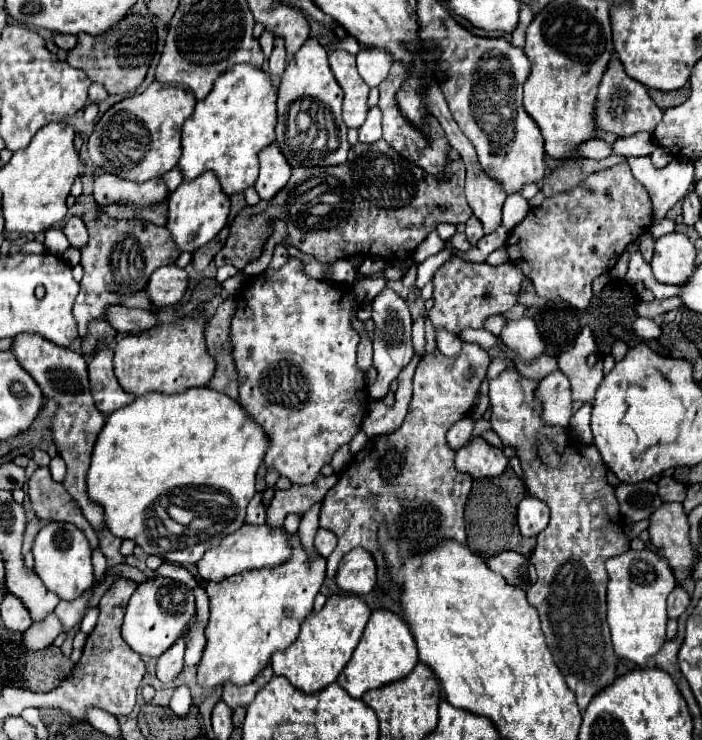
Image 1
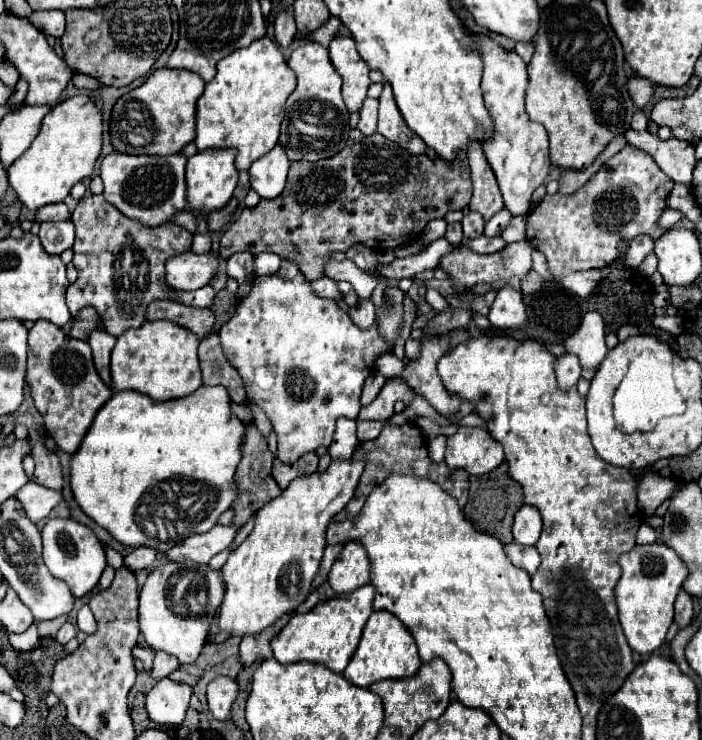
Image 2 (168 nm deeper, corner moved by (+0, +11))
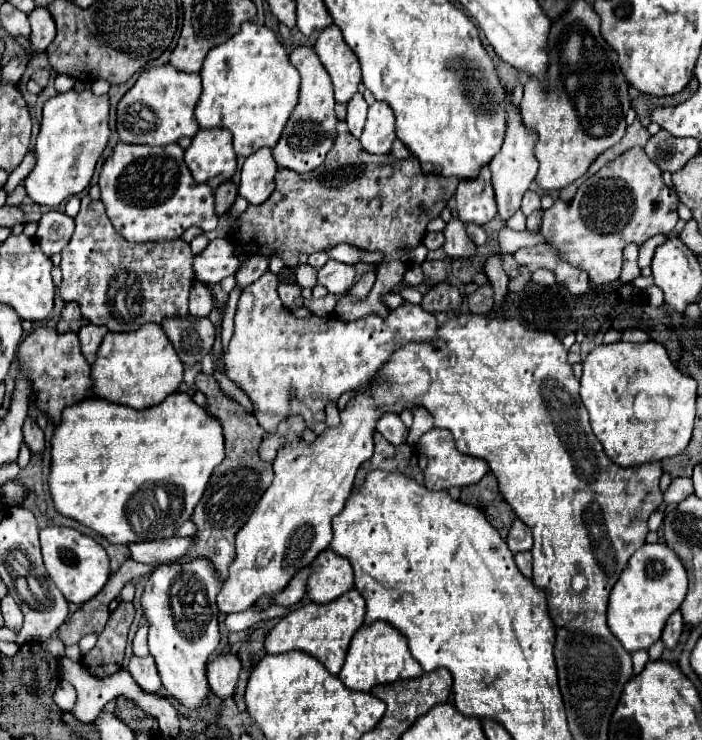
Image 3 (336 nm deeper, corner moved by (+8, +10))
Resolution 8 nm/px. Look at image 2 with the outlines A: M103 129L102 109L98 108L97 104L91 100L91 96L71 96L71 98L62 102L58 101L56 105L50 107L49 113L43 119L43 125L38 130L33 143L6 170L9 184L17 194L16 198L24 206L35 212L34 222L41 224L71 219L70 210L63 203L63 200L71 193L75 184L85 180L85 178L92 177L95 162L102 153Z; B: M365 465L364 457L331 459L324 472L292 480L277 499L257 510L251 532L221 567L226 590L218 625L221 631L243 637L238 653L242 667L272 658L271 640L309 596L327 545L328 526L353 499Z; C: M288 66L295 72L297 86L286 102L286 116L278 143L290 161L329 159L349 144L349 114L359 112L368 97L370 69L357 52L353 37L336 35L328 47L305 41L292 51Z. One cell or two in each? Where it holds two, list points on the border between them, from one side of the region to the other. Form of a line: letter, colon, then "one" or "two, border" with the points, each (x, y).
A: two, border (62, 202), (46, 203), (33, 210)
B: two, border (291, 612), (287, 612), (279, 617), (260, 632), (246, 634), (243, 637)
C: two, border (328, 47), (327, 51), (330, 61), (342, 80), (341, 94), (344, 106), (350, 112)

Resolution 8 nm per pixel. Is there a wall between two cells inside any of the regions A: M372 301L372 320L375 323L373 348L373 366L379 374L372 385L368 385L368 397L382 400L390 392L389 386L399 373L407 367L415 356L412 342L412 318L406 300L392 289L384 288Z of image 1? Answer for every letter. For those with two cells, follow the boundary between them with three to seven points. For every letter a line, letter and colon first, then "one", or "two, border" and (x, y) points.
A: one

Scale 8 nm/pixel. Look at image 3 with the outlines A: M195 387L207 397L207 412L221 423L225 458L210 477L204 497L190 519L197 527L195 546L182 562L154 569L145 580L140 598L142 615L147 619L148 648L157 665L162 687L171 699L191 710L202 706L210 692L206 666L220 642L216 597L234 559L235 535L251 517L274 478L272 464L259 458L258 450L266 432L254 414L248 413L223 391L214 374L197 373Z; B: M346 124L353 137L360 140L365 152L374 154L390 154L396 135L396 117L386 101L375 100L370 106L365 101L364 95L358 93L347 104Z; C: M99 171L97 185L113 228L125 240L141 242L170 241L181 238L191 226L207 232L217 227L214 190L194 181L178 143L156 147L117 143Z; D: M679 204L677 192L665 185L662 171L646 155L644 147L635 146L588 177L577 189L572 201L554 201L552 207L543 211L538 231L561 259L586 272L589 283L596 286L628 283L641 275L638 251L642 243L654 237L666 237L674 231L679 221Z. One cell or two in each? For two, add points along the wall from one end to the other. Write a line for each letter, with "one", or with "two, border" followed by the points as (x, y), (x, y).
A: two, border (182, 562), (205, 556), (214, 565), (222, 580)
B: two, border (368, 106), (362, 133), (359, 138)
C: one
D: two, border (639, 246), (635, 243), (629, 243), (624, 248), (619, 281)

